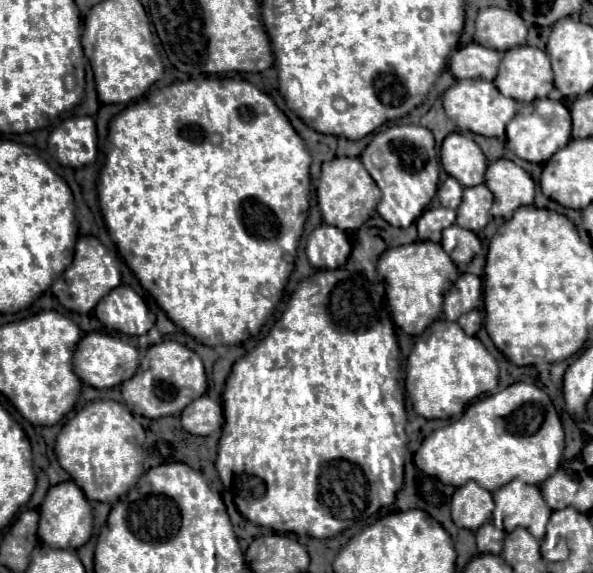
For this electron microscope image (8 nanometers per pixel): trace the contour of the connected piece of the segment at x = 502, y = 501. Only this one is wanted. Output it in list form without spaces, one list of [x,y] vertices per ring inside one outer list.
[[[514,479],[494,491],[493,500],[495,508],[492,522],[495,527],[503,529],[504,523],[506,533],[516,527],[524,527],[536,539],[544,537],[552,509],[546,505],[536,485],[528,485],[522,479]]]

